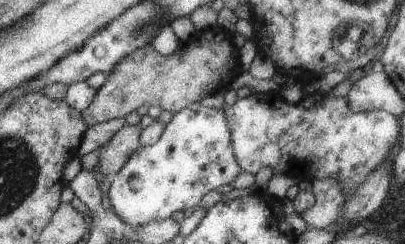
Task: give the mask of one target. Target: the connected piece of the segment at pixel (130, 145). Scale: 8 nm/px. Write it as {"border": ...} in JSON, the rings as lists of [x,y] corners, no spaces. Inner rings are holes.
{"border":[[[126,124],[116,135],[110,140],[110,144],[102,150],[100,156],[99,170],[108,178],[113,177],[130,155],[140,147],[140,133],[144,128],[138,128],[137,125]]]}

